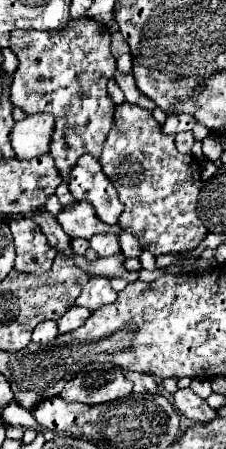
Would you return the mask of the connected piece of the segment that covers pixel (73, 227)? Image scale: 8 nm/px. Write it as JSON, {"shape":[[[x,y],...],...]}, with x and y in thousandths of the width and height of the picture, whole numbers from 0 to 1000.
{"shape":[[[319,448],[301,461],[283,461],[257,479],[257,497],[274,501],[274,510],[319,528],[363,528],[363,532],[398,532],[425,519],[531,519],[522,501],[469,501],[442,497],[442,488],[425,483],[425,470],[398,452],[372,448]]]}

